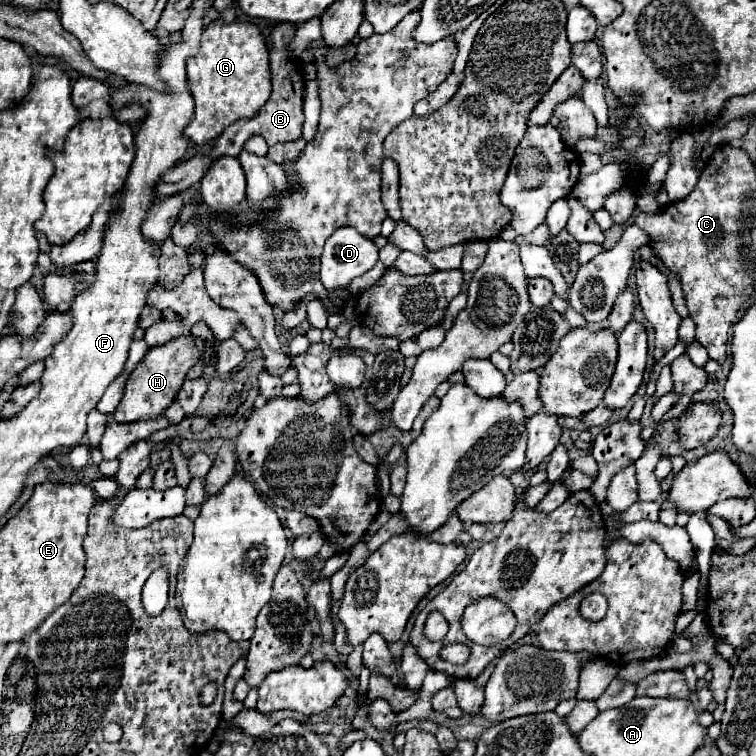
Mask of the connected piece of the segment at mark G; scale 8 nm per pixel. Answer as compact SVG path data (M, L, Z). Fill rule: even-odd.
M213 21L201 35L199 55L187 59L187 79L195 99L195 117L183 133L197 145L205 145L237 119L253 117L271 95L269 51L261 31L245 21Z

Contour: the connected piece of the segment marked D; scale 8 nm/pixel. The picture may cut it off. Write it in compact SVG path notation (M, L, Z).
M351 227L337 229L325 243L319 279L327 291L347 287L355 277L369 271L379 259L375 243Z

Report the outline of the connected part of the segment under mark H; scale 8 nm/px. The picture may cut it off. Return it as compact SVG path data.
M177 337L165 345L159 347L151 347L147 351L147 355L139 361L139 365L135 367L135 371L129 375L127 383L125 383L125 391L123 397L113 413L113 417L119 423L133 423L145 415L161 415L165 413L165 409L175 401L187 371L199 361L201 353L195 345L195 339L189 337Z

